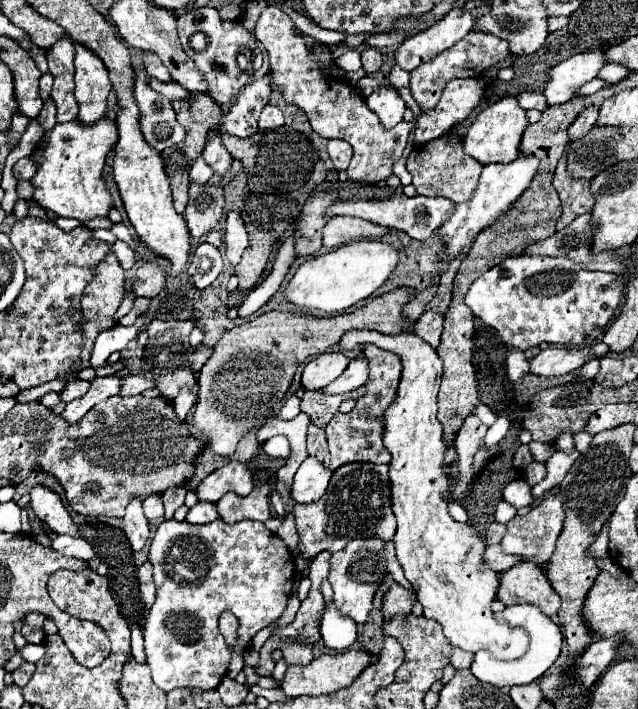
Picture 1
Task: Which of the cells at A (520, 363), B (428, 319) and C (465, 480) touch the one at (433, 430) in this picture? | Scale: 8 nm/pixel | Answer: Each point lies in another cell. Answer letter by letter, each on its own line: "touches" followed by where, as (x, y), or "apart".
A: apart
B: touches (424, 340)
C: touches (451, 489)

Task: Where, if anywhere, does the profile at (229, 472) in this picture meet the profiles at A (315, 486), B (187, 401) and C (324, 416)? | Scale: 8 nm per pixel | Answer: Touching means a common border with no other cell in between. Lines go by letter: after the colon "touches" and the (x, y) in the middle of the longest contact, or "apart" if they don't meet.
A: apart
B: apart
C: apart

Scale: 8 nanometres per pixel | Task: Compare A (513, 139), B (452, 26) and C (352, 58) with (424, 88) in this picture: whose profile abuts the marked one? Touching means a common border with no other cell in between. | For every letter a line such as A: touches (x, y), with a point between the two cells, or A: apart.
A: apart
B: touches (441, 52)
C: apart

